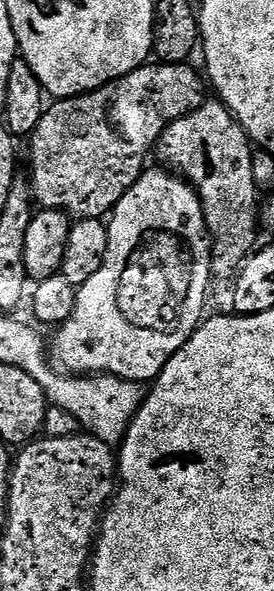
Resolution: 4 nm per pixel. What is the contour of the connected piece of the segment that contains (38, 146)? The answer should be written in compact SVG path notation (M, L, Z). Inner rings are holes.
M150 62L123 78L96 88L94 92L84 92L81 96L66 96L50 103L39 126L33 131L33 145L29 148L27 179L33 189L34 201L42 209L64 212L66 216L77 220L100 220L108 217L119 198L123 198L123 194L127 194L127 190L131 190L141 173L146 171L145 155L154 151L165 129L207 103L206 81L202 73L197 73L193 66L189 62Z

